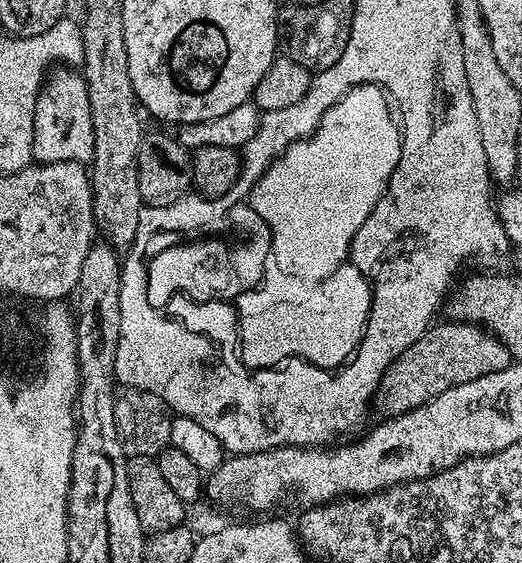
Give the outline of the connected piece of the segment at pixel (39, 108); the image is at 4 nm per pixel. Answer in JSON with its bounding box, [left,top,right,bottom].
[32,67,94,162]

